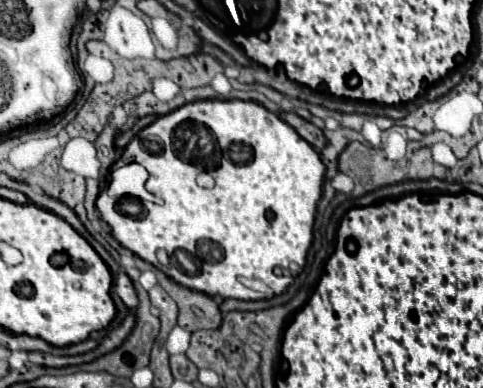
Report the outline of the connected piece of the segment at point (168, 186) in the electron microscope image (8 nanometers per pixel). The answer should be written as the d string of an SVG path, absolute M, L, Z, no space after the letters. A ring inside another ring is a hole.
M207 100L207 102L191 102L187 106L181 106L179 110L173 110L161 118L157 118L151 126L147 126L145 130L141 130L125 148L123 156L119 162L137 162L141 164L147 172L149 172L149 180L147 180L147 190L151 194L155 194L157 198L163 200L163 204L147 204L147 214L143 216L129 216L123 212L115 210L115 200L109 198L109 194L102 190L99 198L96 200L96 206L101 212L101 218L111 226L111 234L113 238L125 246L127 250L131 250L133 254L137 254L139 258L151 262L153 266L157 266L159 270L163 270L171 280L175 280L181 286L187 286L191 290L203 292L207 296L221 296L221 298L237 298L237 300L265 300L274 296L283 294L285 288L295 280L295 276L303 270L305 260L307 260L307 252L313 244L313 222L315 222L315 212L317 212L317 202L321 200L321 190L323 190L323 178L325 178L325 166L319 158L319 154L313 150L311 144L307 144L293 126L289 126L287 122L283 122L279 116L275 116L273 112L269 112L265 106L257 104L257 102L245 102L245 100ZM207 172L213 176L215 186L213 188L201 188L197 186L195 178ZM163 248L169 256L169 266L161 266L157 262L157 250Z

